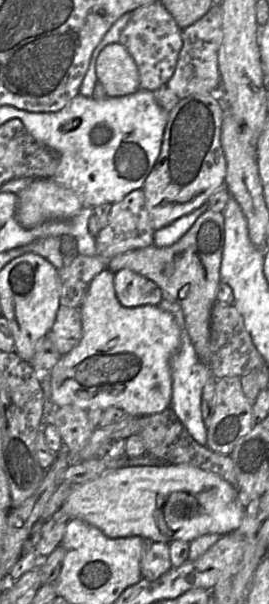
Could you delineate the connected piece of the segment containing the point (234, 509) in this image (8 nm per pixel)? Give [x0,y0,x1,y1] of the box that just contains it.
[61,464,244,542]

